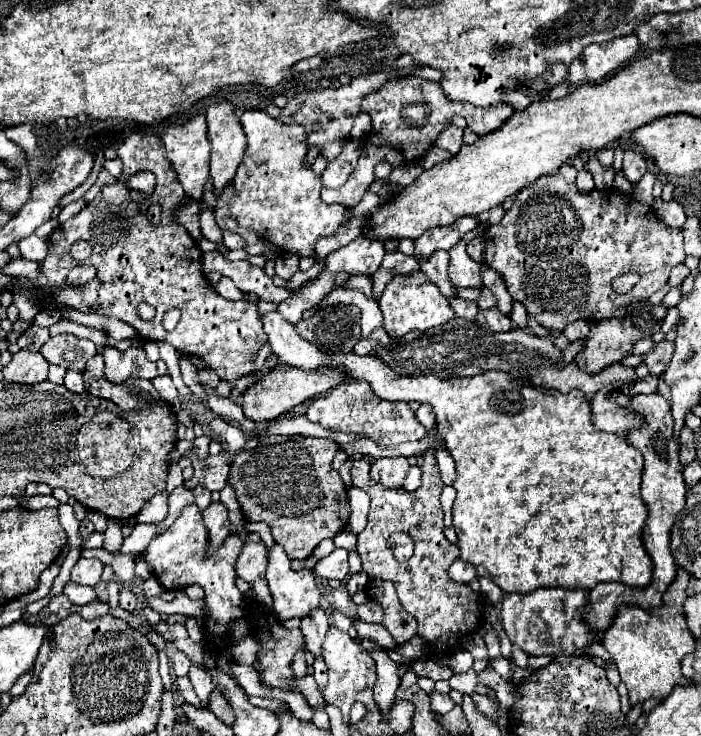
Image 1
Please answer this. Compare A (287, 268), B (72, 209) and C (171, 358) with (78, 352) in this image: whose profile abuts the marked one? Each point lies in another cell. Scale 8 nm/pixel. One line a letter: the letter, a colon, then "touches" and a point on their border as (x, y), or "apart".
A: apart
B: apart
C: apart

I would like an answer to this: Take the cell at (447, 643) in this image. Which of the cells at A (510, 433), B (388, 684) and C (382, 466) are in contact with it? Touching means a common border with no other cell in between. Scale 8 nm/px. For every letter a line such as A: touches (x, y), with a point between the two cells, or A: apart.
A: touches (459, 550)
B: apart
C: touches (379, 482)

